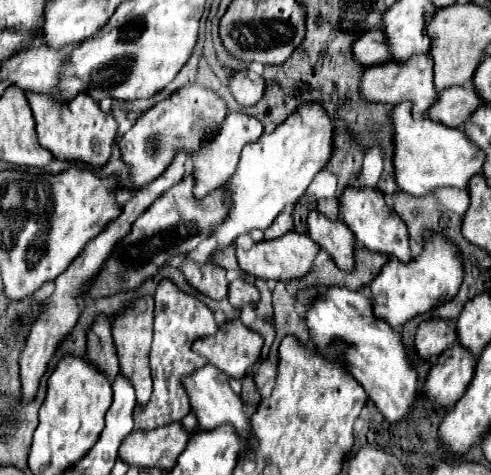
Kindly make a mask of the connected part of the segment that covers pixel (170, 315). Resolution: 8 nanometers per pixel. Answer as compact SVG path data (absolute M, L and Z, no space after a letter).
M162 279L158 283L154 301L156 301L154 343L152 343L152 351L150 351L154 391L146 405L134 407L136 429L158 429L172 421L182 421L182 417L190 411L190 397L184 389L182 377L192 375L194 371L198 371L200 367L204 367L208 363L208 359L204 355L192 351L192 343L206 333L216 333L216 329L218 329L214 311L206 303L196 299L194 295L184 293L170 279Z

